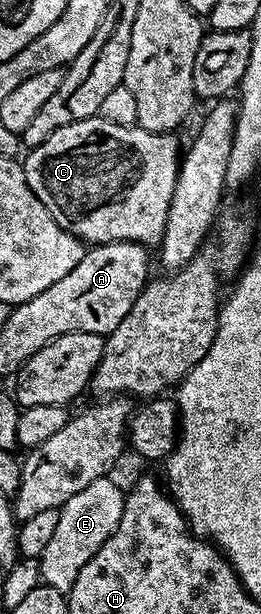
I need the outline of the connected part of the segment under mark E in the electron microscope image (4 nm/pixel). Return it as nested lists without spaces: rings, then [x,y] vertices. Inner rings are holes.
[[[104,477],[85,485],[81,493],[73,493],[73,497],[63,503],[59,508],[57,530],[53,532],[49,545],[45,545],[45,553],[38,558],[39,574],[46,586],[64,593],[70,592],[77,581],[77,573],[89,565],[93,553],[97,553],[97,549],[101,549],[101,545],[105,545],[117,529],[124,498],[124,488],[119,488],[111,477]]]

